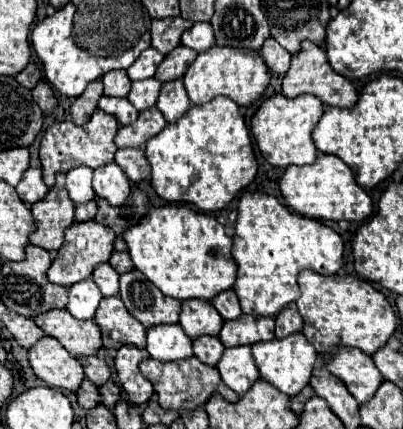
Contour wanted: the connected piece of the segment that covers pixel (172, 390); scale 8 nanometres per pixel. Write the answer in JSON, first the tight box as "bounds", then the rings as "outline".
{"bounds":[139,357,239,409],"outline":[[[153,357],[145,359],[139,363],[141,373],[153,383],[153,389],[159,395],[159,405],[163,409],[195,409],[195,407],[203,407],[205,401],[209,399],[209,395],[219,393],[223,395],[227,401],[237,401],[239,395],[235,395],[235,391],[227,389],[227,385],[223,385],[219,371],[215,367],[203,365],[197,357],[187,357],[187,361],[155,361]]]}

